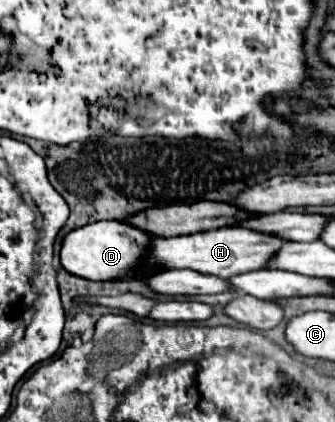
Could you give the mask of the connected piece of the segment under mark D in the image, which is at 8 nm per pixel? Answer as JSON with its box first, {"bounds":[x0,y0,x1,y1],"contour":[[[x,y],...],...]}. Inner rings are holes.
{"bounds":[61,221,151,281],"contour":[[[97,221],[81,229],[73,229],[63,237],[61,245],[61,265],[71,275],[93,279],[93,281],[111,281],[125,277],[133,271],[145,257],[145,249],[151,243],[151,235],[131,227],[123,221]]]}

